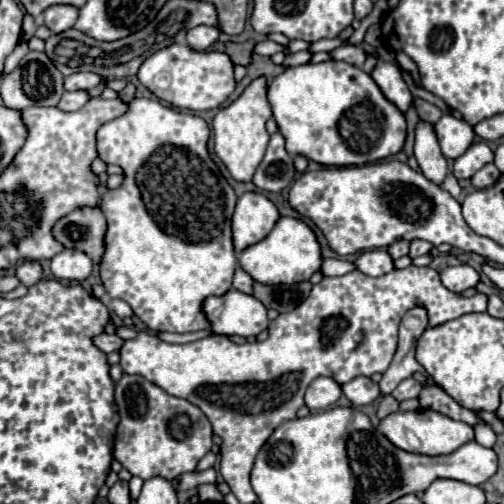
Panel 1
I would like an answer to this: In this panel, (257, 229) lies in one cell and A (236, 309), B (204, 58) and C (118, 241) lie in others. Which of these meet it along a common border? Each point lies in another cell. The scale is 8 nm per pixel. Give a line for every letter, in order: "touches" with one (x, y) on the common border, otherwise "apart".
A: apart
B: apart
C: touches (231, 228)

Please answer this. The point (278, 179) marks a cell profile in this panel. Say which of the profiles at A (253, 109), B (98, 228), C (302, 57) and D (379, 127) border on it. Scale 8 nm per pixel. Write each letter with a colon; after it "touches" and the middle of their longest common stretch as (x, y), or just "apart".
A: touches (262, 159)
B: apart
C: apart
D: touches (284, 144)

